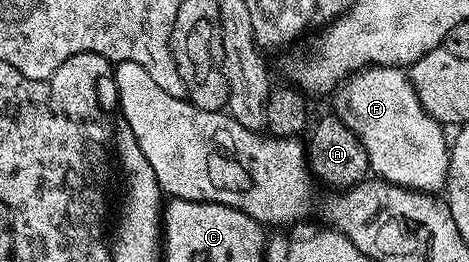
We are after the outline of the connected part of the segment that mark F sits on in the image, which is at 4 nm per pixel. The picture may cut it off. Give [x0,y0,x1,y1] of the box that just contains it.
[333,66,451,192]

